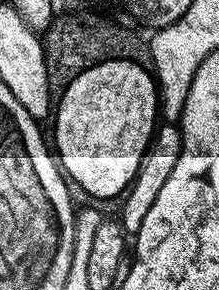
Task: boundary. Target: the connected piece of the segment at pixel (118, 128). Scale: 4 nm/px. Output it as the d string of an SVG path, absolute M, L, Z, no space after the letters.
M117 61L103 63L101 67L102 70L91 72L91 76L81 78L71 88L67 104L61 109L61 130L57 133L61 147L55 150L55 154L57 158L67 156L64 173L74 183L77 181L87 193L97 198L113 198L128 191L151 145L158 125L157 114L159 118L159 86L154 75L139 63Z

